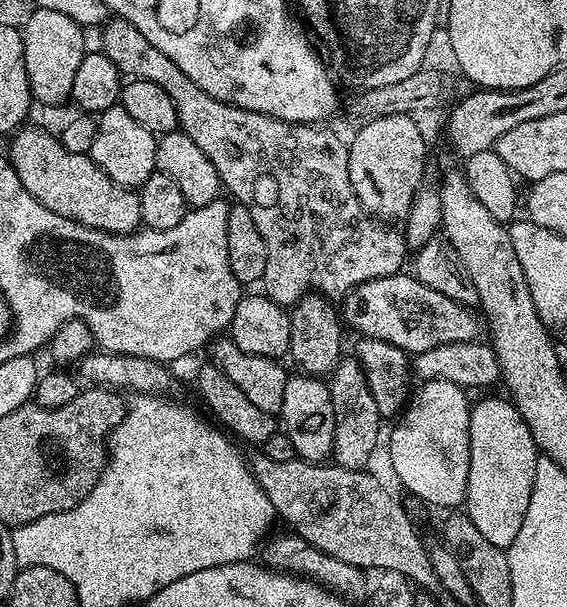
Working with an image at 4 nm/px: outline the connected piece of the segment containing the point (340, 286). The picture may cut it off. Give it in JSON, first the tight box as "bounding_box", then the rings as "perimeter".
{"bounding_box":[102,19,409,307],"perimeter":[[[122,19],[108,20],[107,24],[102,26],[102,30],[102,53],[109,59],[113,59],[113,63],[124,78],[133,81],[157,83],[167,92],[169,99],[173,99],[173,103],[177,107],[179,129],[185,135],[189,135],[189,139],[193,139],[193,143],[197,143],[197,147],[201,147],[201,151],[205,151],[205,155],[209,155],[209,163],[213,163],[213,167],[217,167],[220,186],[226,192],[228,189],[235,196],[234,200],[245,206],[249,211],[249,215],[253,215],[253,223],[257,223],[257,231],[261,231],[261,239],[265,239],[265,247],[267,248],[265,275],[261,282],[261,289],[269,299],[273,299],[278,305],[284,307],[292,307],[298,304],[303,296],[313,292],[320,293],[328,299],[342,299],[361,283],[389,277],[404,268],[403,260],[407,256],[409,257],[409,250],[402,232],[390,224],[375,220],[371,214],[366,213],[353,191],[353,183],[349,181],[349,155],[347,154],[348,142],[346,140],[342,141],[331,129],[322,129],[322,124],[319,123],[296,123],[273,119],[269,115],[261,115],[257,111],[245,111],[236,105],[213,99],[213,95],[201,91],[201,87],[197,87],[197,83],[193,83],[193,79],[189,79],[189,75],[185,75],[185,71],[181,71],[181,67],[177,67],[177,63],[173,63],[173,59],[169,59],[169,55],[157,51],[157,47],[153,47],[153,43],[149,43],[149,39],[145,39],[145,35],[141,35],[141,31],[137,31],[137,27],[133,27],[127,21]]]}

